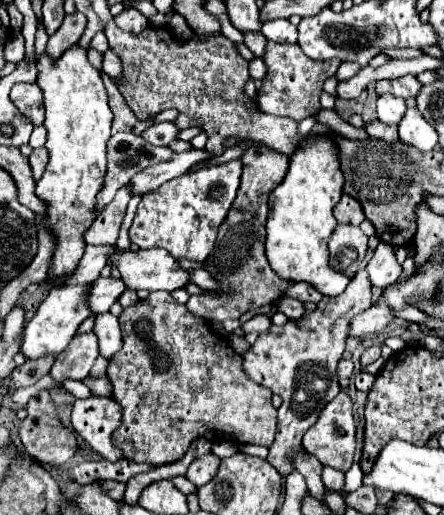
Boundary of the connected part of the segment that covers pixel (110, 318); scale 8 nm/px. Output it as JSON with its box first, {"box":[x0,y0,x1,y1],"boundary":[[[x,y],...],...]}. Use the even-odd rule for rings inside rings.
{"box":[93,312,121,358],"boundary":[[[111,312],[105,314],[95,314],[95,326],[93,334],[97,334],[99,340],[99,354],[105,358],[111,358],[117,350],[121,350],[121,328],[117,318]]]}

